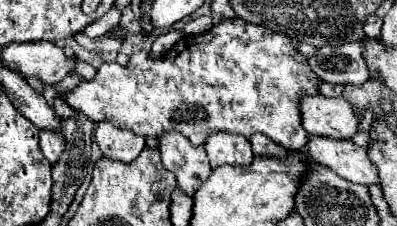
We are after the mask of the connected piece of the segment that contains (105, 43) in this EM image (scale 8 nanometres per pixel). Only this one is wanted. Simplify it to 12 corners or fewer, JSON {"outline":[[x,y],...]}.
{"outline":[[82,32],[74,39],[87,51],[118,52],[120,39],[105,35],[98,39],[89,39]]}

